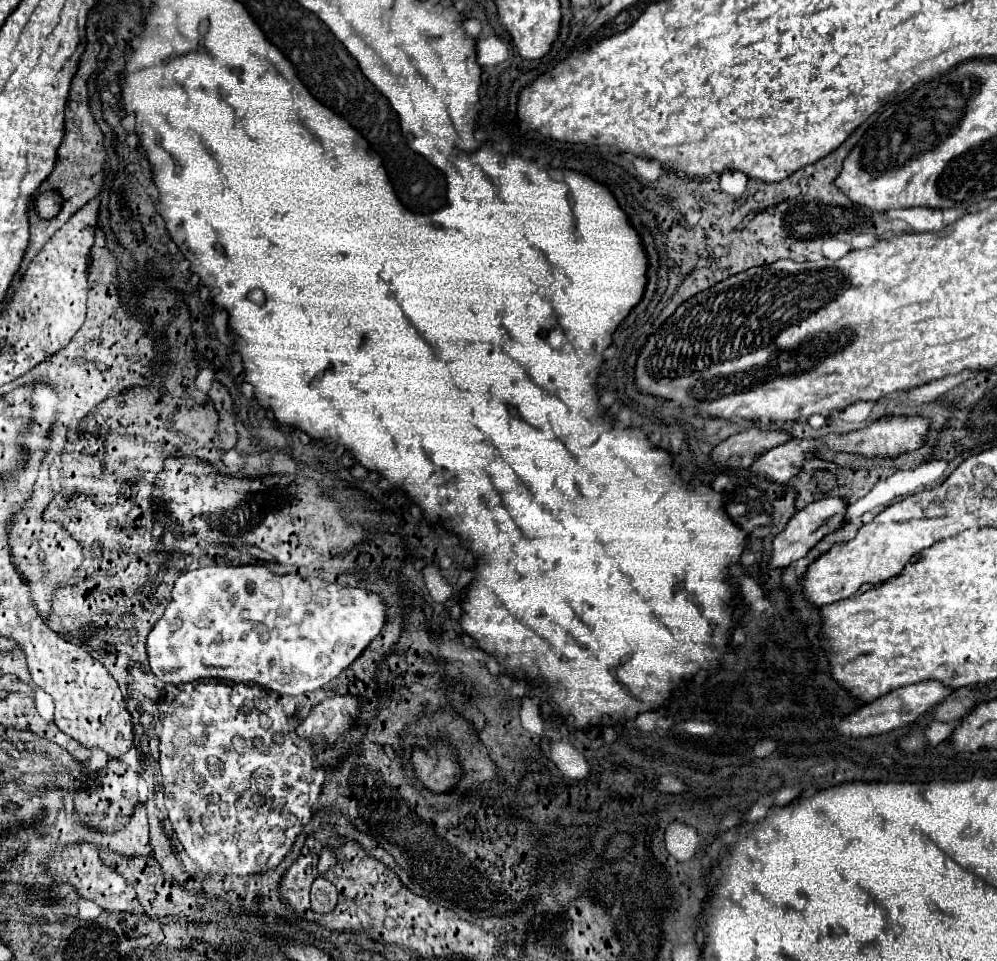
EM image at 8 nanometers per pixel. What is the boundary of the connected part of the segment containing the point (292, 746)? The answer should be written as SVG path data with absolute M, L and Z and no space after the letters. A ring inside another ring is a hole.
M195 682L181 686L161 716L159 752L169 820L189 858L205 872L247 876L279 866L293 840L303 832L311 808L323 792L323 770L313 748L295 734L281 708L279 694L257 684Z

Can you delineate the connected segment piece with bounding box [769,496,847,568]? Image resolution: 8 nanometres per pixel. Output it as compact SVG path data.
M823 498L817 500L803 510L799 510L785 530L773 540L773 554L771 554L771 568L787 568L791 562L803 558L817 542L821 542L827 534L837 532L845 524L845 514L847 514L847 502L843 498Z

